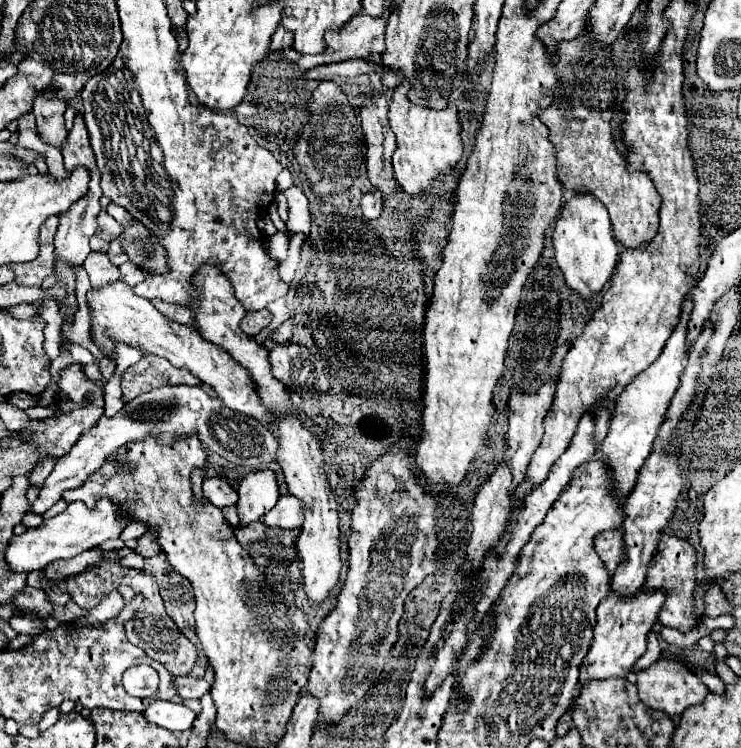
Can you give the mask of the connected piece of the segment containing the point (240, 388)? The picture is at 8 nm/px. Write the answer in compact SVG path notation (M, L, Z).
M118 280L112 284L104 284L96 290L88 290L86 300L88 300L90 312L92 312L92 316L90 316L92 340L106 358L114 360L116 342L124 342L124 344L138 348L142 352L162 356L172 366L186 368L196 378L200 378L204 384L210 384L214 388L214 392L218 394L218 398L228 408L242 412L246 416L252 416L258 422L262 422L264 426L270 426L270 422L274 420L272 412L268 412L260 404L260 398L254 392L254 384L252 384L248 372L244 372L244 368L240 368L240 364L236 364L226 352L222 352L214 344L200 340L200 336L196 336L194 328L168 320L164 314L160 314L150 304L150 300L136 296L128 284Z

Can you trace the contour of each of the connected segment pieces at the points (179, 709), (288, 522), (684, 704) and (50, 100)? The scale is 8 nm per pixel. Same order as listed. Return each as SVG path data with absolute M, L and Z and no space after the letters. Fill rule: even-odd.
M152 702L144 712L144 718L156 726L162 726L170 732L184 732L192 728L196 714L184 706L174 702Z
M292 494L280 496L276 506L262 516L262 522L278 528L300 528L302 524L302 502Z
M660 658L652 666L648 666L646 670L640 670L636 676L638 676L636 684L638 684L640 700L654 710L666 712L668 716L682 714L686 708L690 708L694 704L700 704L704 700L704 696L708 694L708 688L700 680L700 676L678 660Z
M52 88L40 90L34 96L34 106L32 106L32 114L36 116L36 126L38 126L38 134L42 136L44 142L62 148L68 130L64 128L64 110L68 106L68 100L58 98L58 92Z

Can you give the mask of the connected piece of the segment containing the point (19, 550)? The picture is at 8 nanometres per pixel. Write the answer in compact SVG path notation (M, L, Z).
M100 498L94 508L88 508L84 502L70 502L64 512L50 520L44 520L42 526L28 528L22 536L14 536L6 550L6 562L14 572L42 570L46 564L58 558L72 558L86 548L96 548L106 540L120 538L122 530L130 522L134 520L126 516L120 506L114 504L110 498Z

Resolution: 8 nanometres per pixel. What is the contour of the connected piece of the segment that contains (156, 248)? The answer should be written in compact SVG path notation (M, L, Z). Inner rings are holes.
M132 218L130 224L122 224L122 234L116 240L120 242L128 260L148 276L162 276L170 272L166 248L140 220Z

